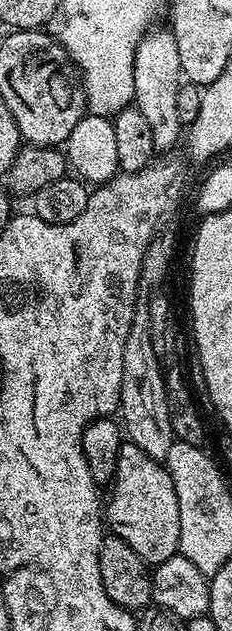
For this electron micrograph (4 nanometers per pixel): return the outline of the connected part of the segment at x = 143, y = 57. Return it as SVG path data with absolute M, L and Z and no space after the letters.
M155 27L146 33L134 51L134 98L133 103L148 118L148 130L152 130L155 149L170 148L179 143L184 132L176 115L176 94L182 87L184 77L180 66L180 54L176 50L176 38L169 27Z

